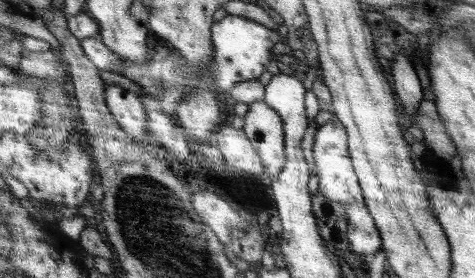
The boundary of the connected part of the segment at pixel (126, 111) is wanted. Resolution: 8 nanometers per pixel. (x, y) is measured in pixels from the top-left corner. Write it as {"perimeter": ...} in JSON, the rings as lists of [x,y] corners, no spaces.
{"perimeter":[[[106,85],[105,98],[114,119],[121,124],[122,130],[144,142],[148,139],[146,130],[146,110],[140,95],[118,85]]]}

